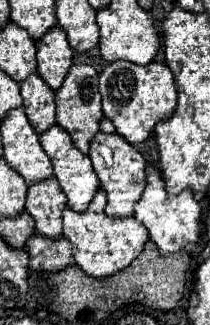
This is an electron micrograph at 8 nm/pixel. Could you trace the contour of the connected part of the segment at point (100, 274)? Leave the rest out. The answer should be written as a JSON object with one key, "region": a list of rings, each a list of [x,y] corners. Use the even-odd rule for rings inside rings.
{"region":[[[97,191],[95,199],[83,213],[75,213],[73,209],[65,209],[63,213],[63,237],[73,245],[75,265],[85,271],[85,275],[93,279],[107,279],[117,271],[131,265],[131,261],[143,251],[143,245],[149,241],[149,233],[141,227],[133,217],[127,219],[111,219],[105,215],[105,193]]]}

